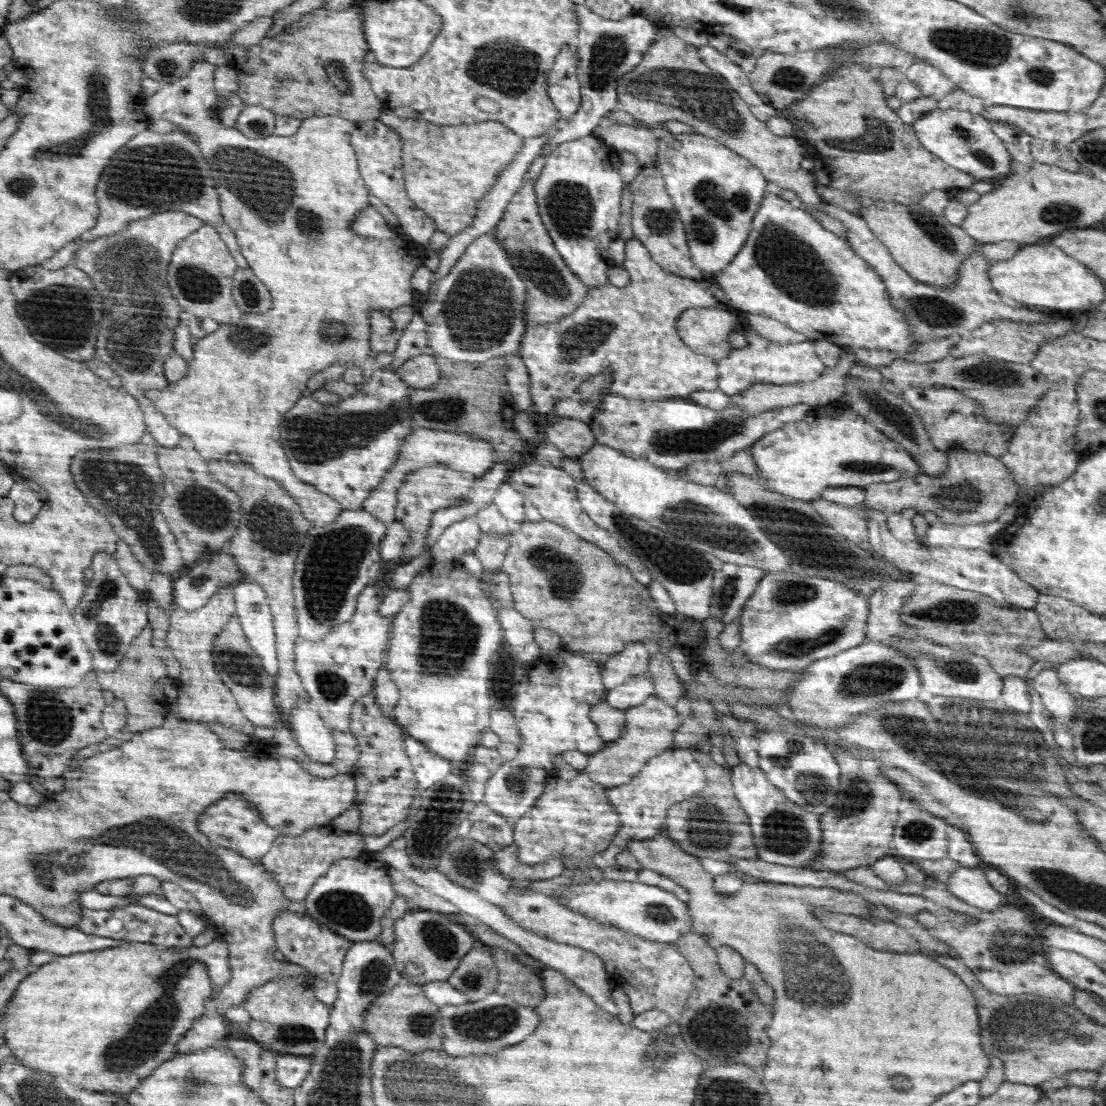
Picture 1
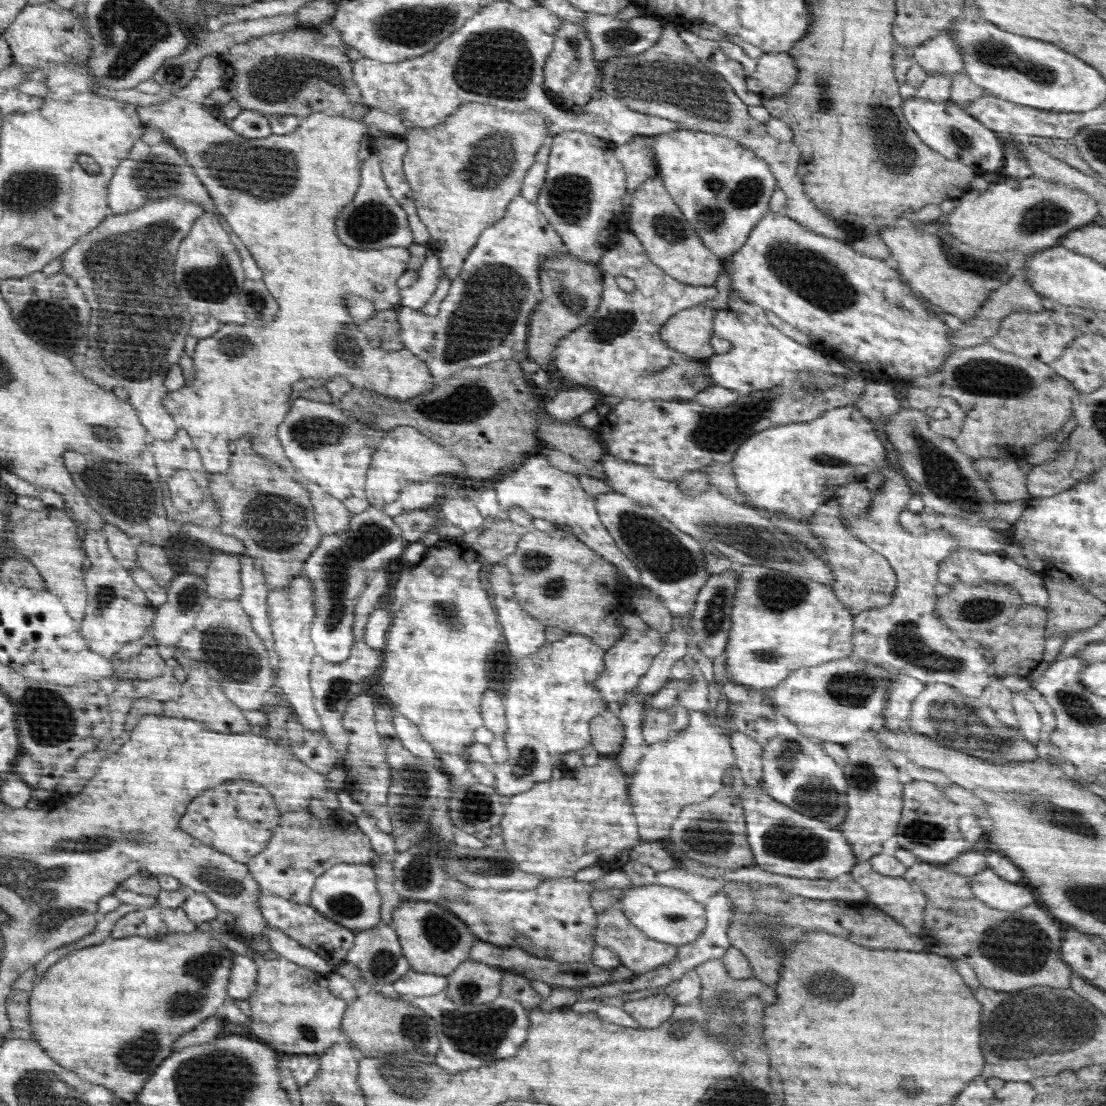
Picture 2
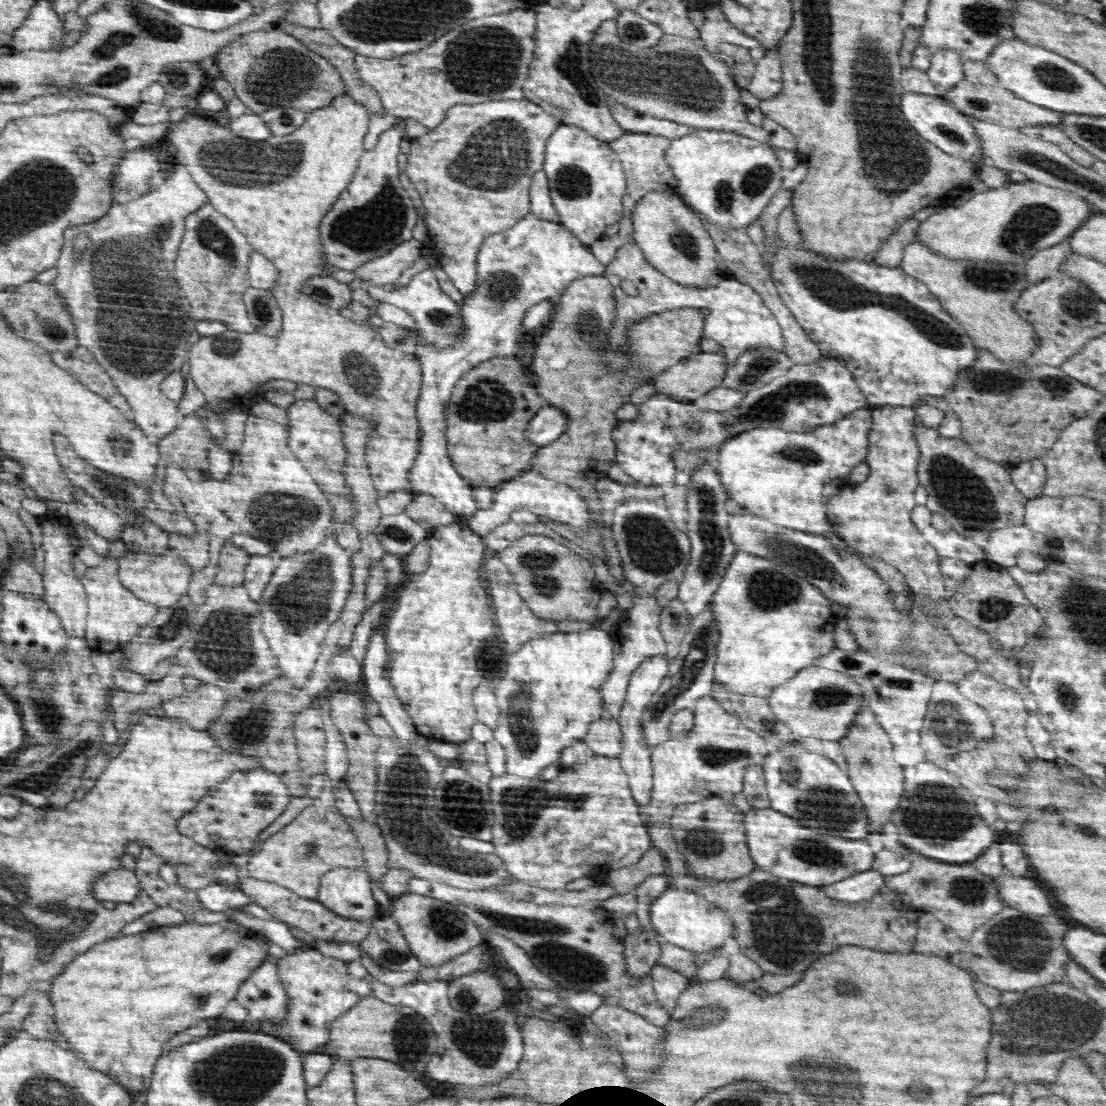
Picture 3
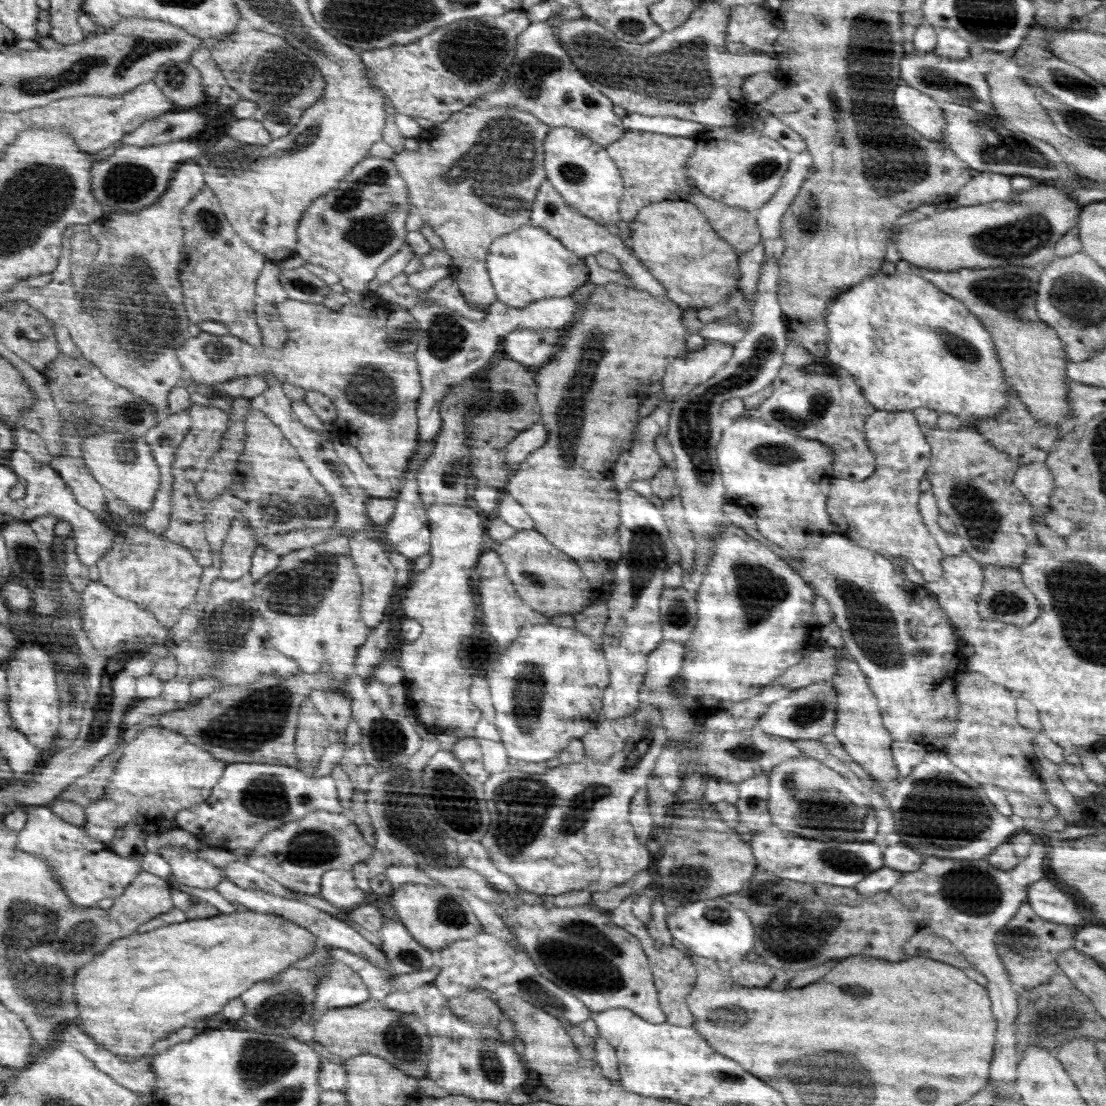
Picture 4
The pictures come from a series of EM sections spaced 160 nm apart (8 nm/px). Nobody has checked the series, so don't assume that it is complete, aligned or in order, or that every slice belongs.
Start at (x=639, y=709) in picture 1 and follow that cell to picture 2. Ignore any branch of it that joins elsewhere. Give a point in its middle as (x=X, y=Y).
(x=658, y=725)

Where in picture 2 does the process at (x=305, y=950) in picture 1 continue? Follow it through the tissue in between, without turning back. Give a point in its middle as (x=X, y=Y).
(x=301, y=921)

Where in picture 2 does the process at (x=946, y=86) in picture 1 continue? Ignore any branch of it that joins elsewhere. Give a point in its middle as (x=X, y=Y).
(x=942, y=55)

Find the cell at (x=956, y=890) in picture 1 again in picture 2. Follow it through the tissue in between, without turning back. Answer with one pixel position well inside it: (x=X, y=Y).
(x=988, y=888)

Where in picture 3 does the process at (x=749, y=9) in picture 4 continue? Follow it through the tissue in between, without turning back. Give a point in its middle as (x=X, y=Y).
(x=716, y=30)

